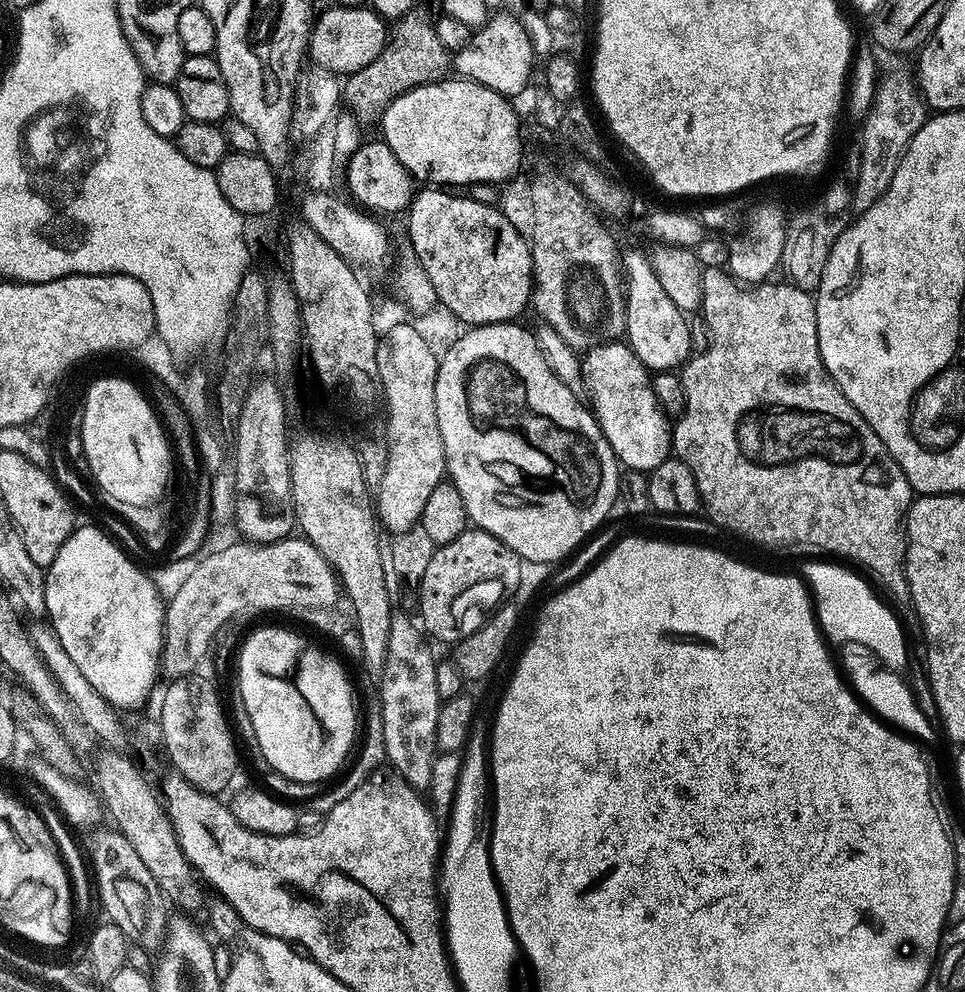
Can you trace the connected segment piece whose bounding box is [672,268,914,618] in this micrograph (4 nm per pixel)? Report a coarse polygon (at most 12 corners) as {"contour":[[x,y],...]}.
{"contour":[[704,268],[672,428],[707,519],[901,617],[906,474],[816,302]]}

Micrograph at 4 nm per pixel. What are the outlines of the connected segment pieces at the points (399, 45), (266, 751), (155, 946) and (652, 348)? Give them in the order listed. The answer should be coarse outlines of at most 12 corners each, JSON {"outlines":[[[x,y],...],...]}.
{"outlines":[[[399,17],[382,54],[342,84],[347,111],[375,125],[404,92],[445,79],[433,17]],[[288,632],[239,645],[267,767],[319,785],[358,740],[353,681]],[[116,828],[98,833],[98,902],[149,952],[168,930],[166,898]],[[625,251],[626,343],[653,373],[693,355],[685,313],[640,252]]]}

